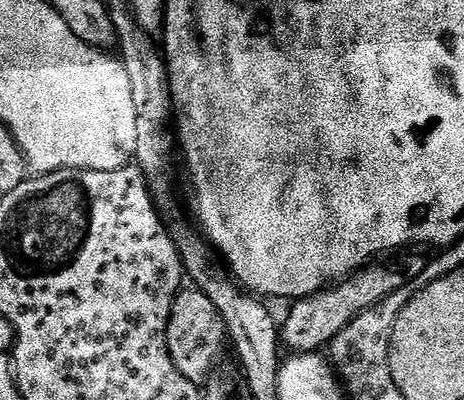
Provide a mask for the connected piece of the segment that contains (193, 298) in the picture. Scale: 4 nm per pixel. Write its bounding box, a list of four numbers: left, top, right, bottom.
[163,287,227,383]

